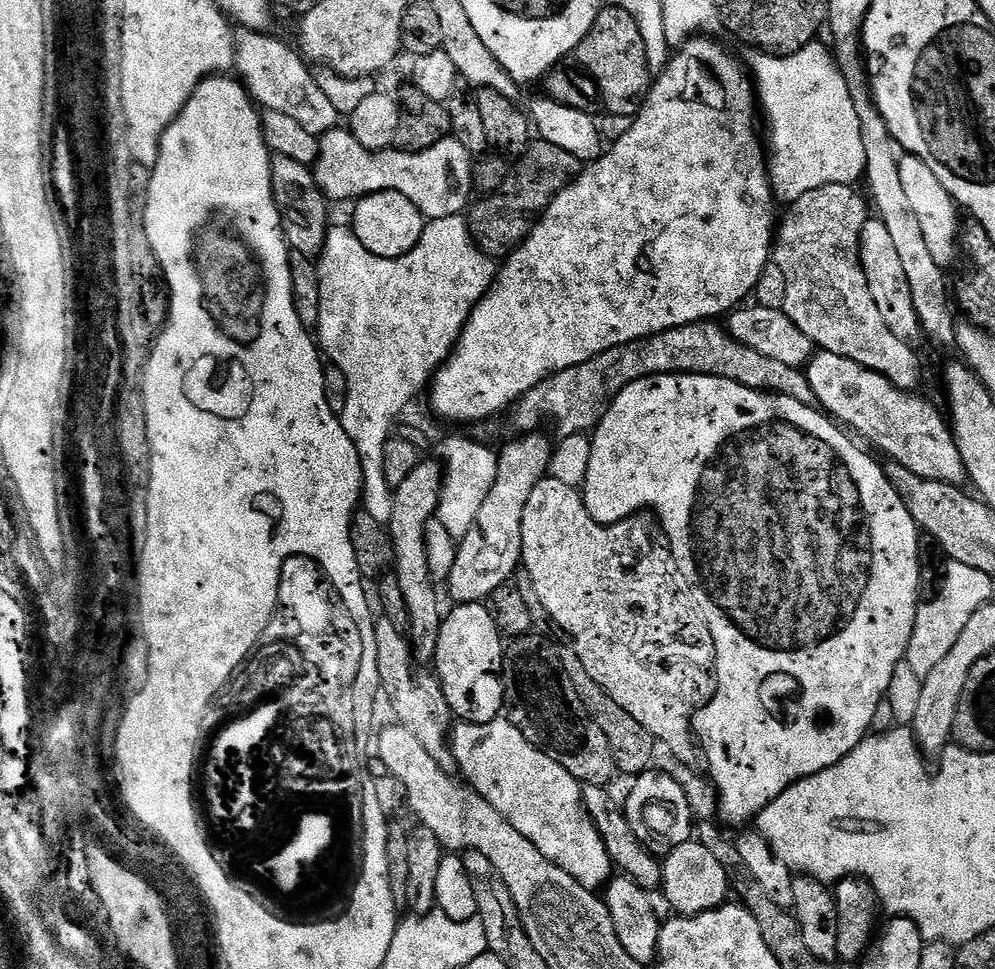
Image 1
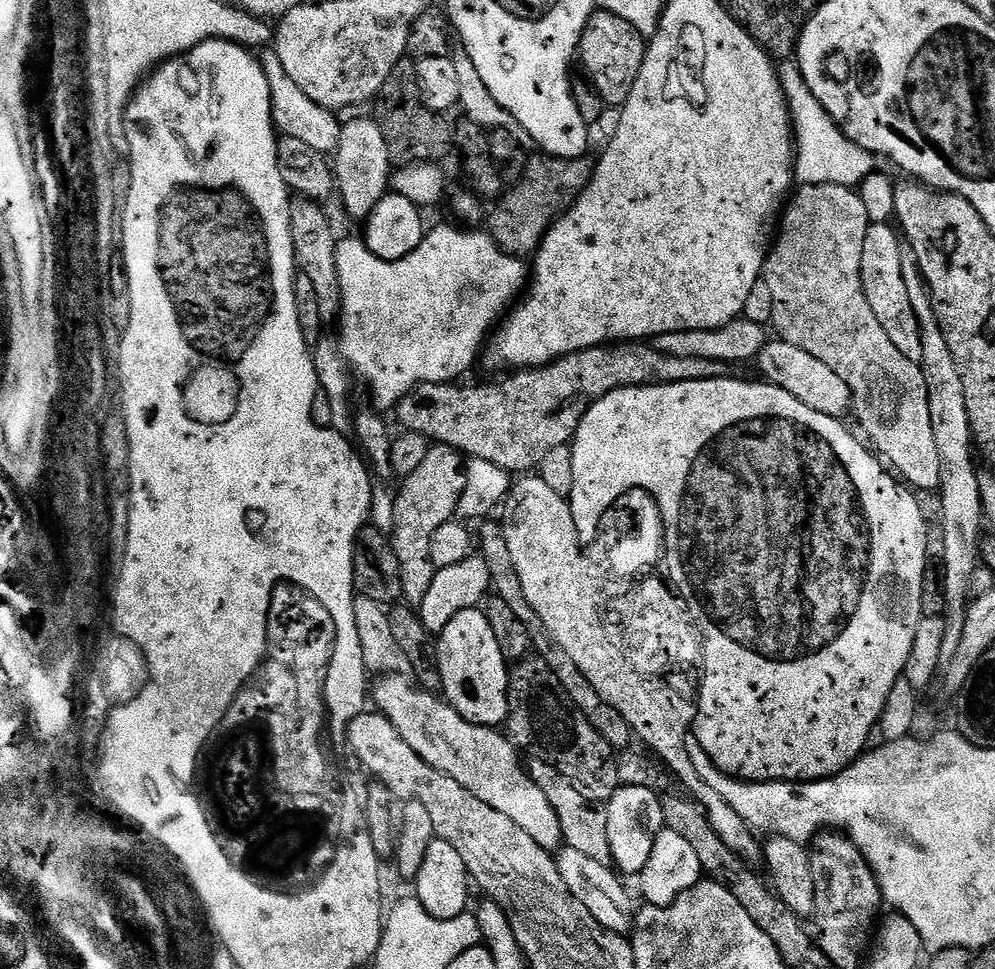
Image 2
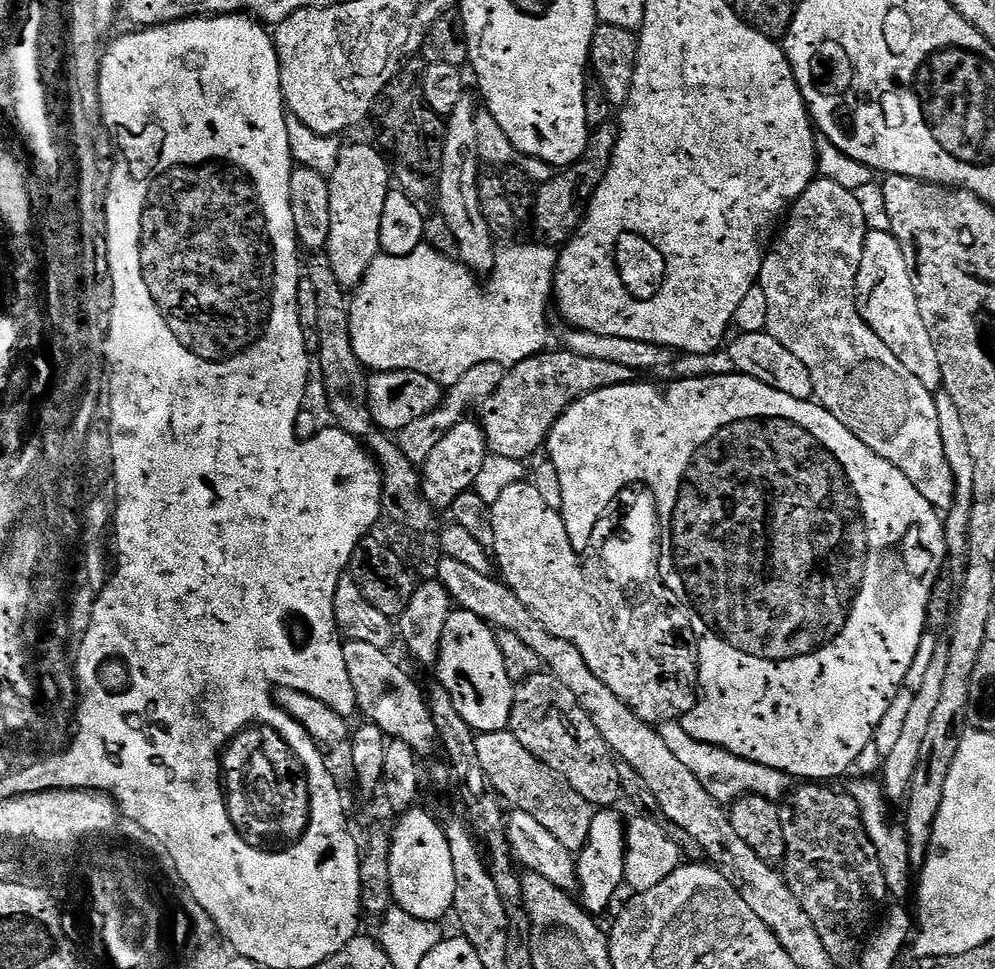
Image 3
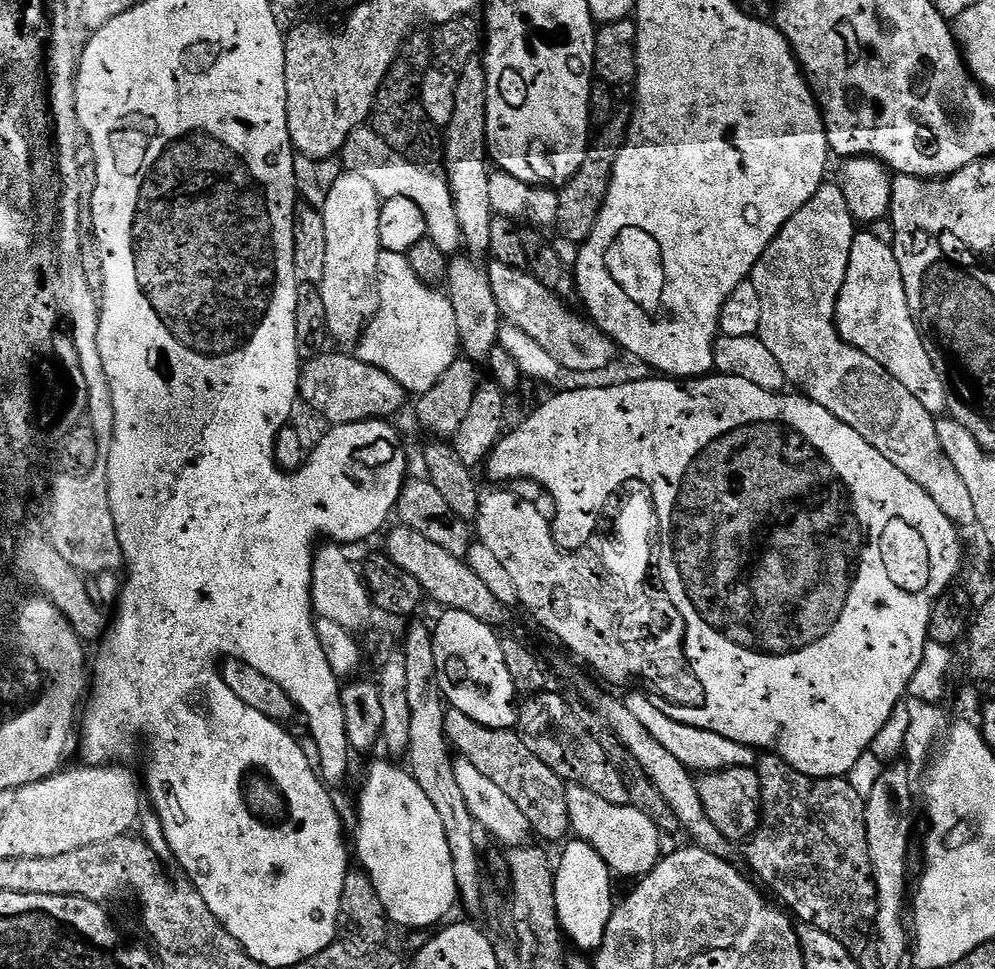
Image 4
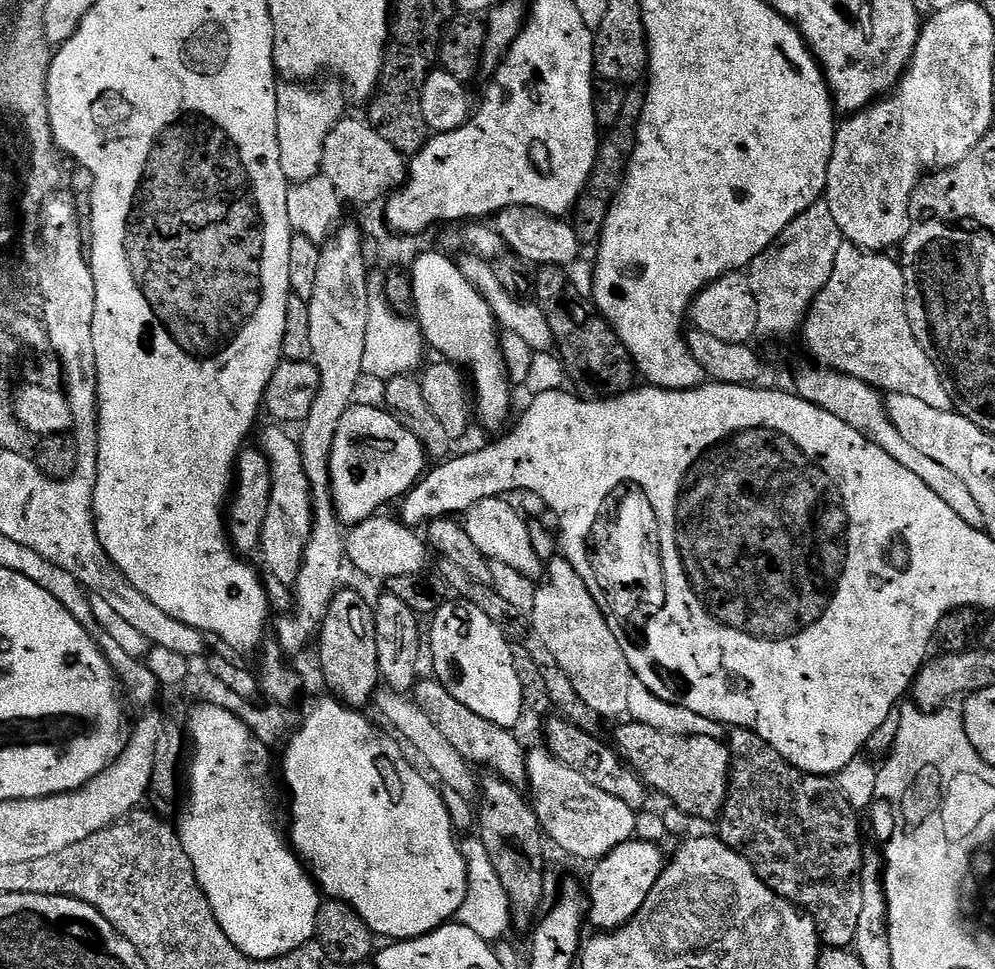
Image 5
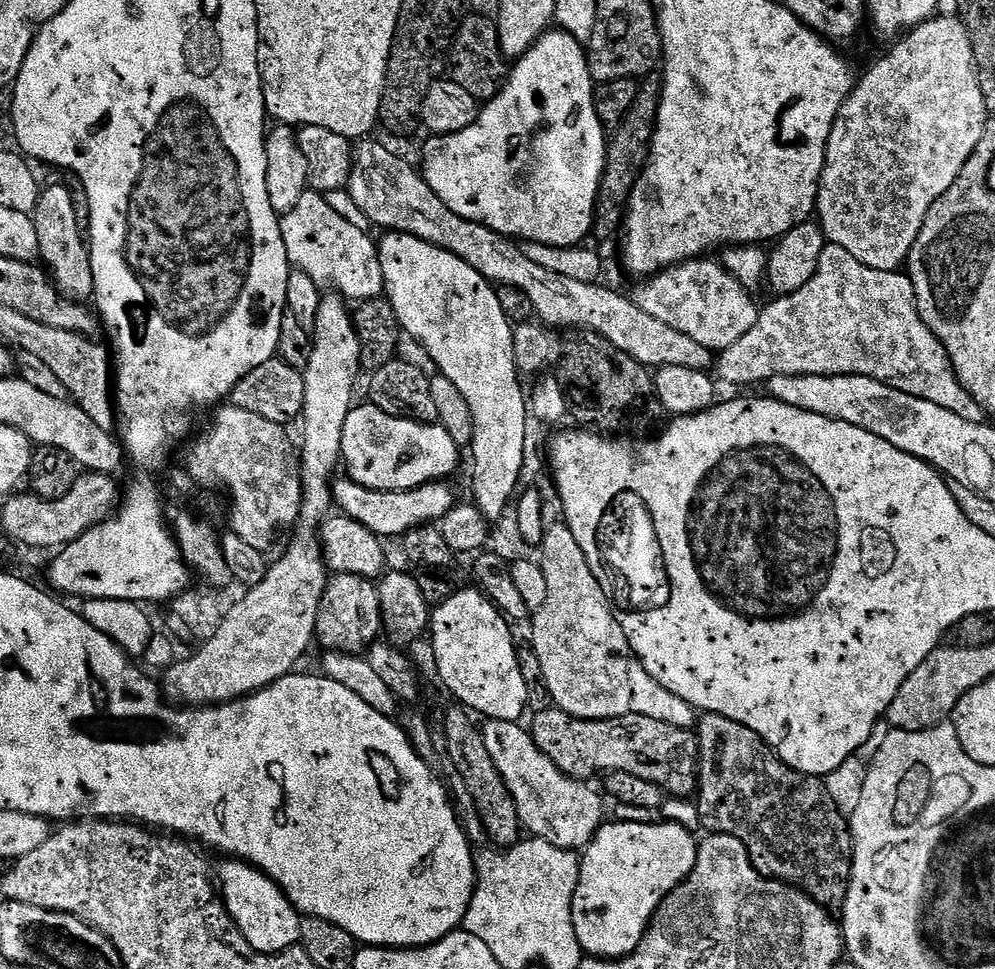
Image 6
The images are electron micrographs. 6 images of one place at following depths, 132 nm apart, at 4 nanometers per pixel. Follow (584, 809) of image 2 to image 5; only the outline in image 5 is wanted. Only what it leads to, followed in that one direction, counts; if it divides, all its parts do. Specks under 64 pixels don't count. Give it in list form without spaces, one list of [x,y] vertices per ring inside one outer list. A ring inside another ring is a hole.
[[[417,679],[412,696],[434,727],[445,737],[446,742],[462,754],[468,763],[484,766],[488,768],[487,771],[494,773],[500,779],[516,787],[523,787],[528,777],[527,755],[525,749],[522,750],[519,740],[514,736],[516,734],[511,729],[498,727],[467,709],[441,686],[439,680],[427,679]]]

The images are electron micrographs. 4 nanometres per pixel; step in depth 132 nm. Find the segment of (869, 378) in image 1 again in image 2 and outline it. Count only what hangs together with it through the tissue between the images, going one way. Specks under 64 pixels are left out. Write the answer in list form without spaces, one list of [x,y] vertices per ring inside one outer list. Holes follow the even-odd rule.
[[[772,338],[765,343],[760,351],[758,365],[765,381],[798,398],[802,406],[810,406],[810,410],[818,410],[818,414],[844,418],[849,415],[852,406],[852,391],[826,366],[826,362],[821,362],[819,358],[814,358],[814,354],[806,354],[806,350],[798,350],[798,346],[790,346],[790,342],[779,338]]]

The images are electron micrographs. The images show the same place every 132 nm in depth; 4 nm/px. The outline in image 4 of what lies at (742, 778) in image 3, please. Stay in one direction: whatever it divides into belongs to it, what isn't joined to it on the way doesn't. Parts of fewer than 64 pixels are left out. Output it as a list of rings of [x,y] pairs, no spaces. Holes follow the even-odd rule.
[[[632,692],[626,696],[628,709],[640,719],[642,726],[650,730],[693,773],[701,773],[703,770],[720,772],[724,768],[755,768],[758,763],[757,749],[747,748],[745,744],[730,742],[730,738],[714,736],[710,730],[698,730],[694,726],[686,726],[682,722],[674,722],[667,711],[659,708],[648,696],[640,692]]]

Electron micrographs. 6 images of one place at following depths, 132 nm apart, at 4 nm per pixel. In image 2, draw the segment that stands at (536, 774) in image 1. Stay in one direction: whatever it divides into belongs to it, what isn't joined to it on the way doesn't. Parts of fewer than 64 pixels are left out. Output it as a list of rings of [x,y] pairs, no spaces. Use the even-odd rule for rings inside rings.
[[[384,674],[377,680],[380,681],[377,684],[375,681],[370,692],[371,699],[376,699],[375,707],[390,721],[394,730],[406,738],[406,746],[410,746],[414,754],[434,766],[434,770],[454,778],[454,782],[470,790],[474,798],[482,798],[486,806],[494,806],[498,814],[506,814],[506,818],[522,826],[522,830],[526,830],[538,846],[549,850],[561,847],[563,832],[558,814],[532,781],[525,761],[520,761],[521,753],[503,731],[464,720],[447,700],[435,692],[425,691],[407,675]]]

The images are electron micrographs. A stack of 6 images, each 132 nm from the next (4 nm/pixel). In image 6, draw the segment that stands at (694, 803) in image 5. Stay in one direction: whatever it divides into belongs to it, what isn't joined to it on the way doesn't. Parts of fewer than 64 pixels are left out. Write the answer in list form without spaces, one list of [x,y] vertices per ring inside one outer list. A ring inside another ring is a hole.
[[[549,706],[533,716],[536,717],[530,723],[530,731],[538,750],[558,770],[576,780],[588,782],[593,779],[591,776],[621,772],[654,782],[654,786],[663,788],[672,798],[688,798],[697,791],[700,747],[695,731],[670,726],[670,722],[658,722],[633,711],[609,720],[577,720],[560,708]]]

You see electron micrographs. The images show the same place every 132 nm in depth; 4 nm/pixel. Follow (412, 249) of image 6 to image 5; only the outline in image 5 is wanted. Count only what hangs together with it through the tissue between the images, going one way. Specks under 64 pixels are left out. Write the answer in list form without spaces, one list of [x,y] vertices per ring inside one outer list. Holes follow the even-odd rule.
[[[440,252],[424,253],[410,267],[414,320],[420,325],[424,343],[431,351],[433,348],[441,352],[445,361],[466,372],[468,368],[472,375],[472,388],[476,391],[476,416],[482,427],[499,433],[509,423],[514,391],[508,378],[504,349],[500,346],[501,333],[486,298],[466,282],[466,274],[462,274],[459,263]]]

